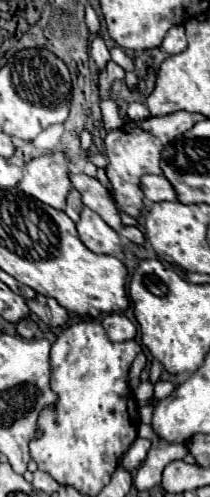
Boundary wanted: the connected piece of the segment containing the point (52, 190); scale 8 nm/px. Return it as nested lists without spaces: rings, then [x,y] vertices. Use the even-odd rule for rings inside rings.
[[[61,152],[33,158],[23,166],[23,178],[17,184],[21,192],[35,196],[43,204],[57,210],[65,208],[65,198],[71,190],[67,158]]]

